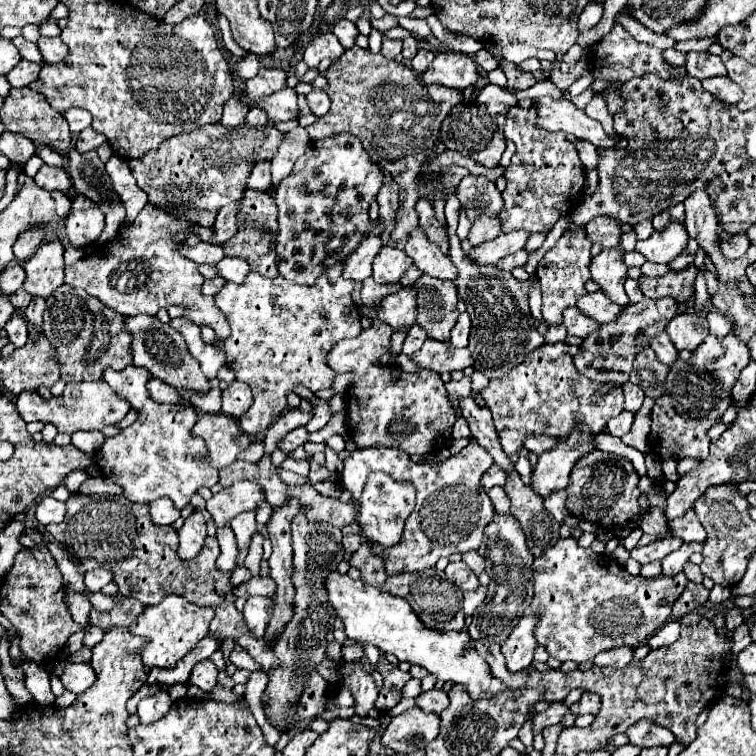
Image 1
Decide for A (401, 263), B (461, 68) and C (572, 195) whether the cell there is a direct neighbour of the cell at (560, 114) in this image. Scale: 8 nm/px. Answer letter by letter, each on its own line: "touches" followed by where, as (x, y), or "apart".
A: apart
B: apart
C: touches (545, 128)

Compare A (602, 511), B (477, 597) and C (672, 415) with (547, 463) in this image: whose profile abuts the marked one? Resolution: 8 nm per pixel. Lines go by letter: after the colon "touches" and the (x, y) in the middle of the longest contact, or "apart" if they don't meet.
A: touches (574, 465)
B: apart
C: apart

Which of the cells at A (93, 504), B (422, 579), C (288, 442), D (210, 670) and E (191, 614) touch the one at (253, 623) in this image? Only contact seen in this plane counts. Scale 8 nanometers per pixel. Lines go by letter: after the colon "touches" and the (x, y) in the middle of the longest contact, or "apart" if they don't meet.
A: touches (247, 628)
B: apart
C: apart
D: apart
E: apart

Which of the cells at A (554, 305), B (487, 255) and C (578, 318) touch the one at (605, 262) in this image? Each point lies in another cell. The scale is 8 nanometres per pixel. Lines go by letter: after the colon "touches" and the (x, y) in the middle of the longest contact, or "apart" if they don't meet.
A: touches (589, 269)
B: apart
C: apart

